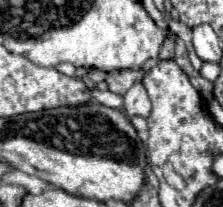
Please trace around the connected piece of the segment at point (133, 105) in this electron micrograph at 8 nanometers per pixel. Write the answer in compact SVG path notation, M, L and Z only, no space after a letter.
M136 82L126 94L124 94L124 112L128 118L142 116L146 118L150 114L150 98L140 82Z

